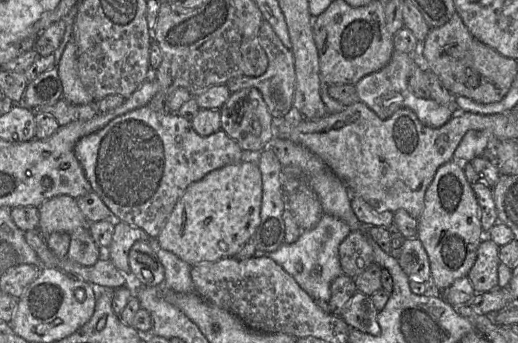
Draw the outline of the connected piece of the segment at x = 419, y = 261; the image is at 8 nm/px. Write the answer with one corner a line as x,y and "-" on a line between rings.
418,238
406,239
397,257
402,270
411,280
431,282
428,254

